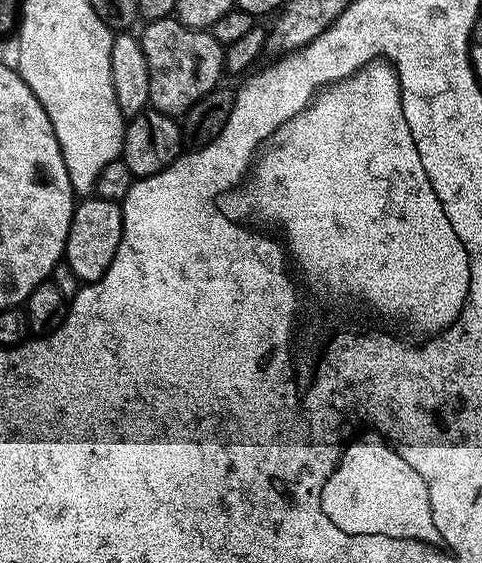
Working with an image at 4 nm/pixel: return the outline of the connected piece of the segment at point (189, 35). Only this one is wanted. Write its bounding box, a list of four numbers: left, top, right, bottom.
[137,17,224,117]

